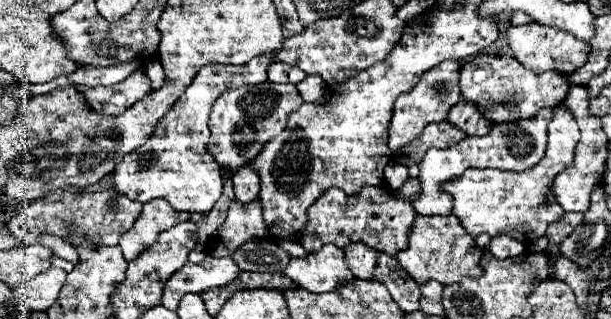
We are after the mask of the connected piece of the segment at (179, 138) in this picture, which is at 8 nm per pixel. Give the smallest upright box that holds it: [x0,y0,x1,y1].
[115,55,277,211]

